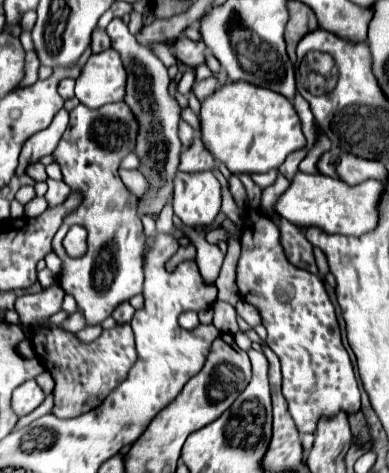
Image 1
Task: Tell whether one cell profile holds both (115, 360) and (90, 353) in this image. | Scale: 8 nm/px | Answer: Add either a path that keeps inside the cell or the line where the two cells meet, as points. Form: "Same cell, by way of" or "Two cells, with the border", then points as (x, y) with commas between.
Same cell, by way of (103, 356)

